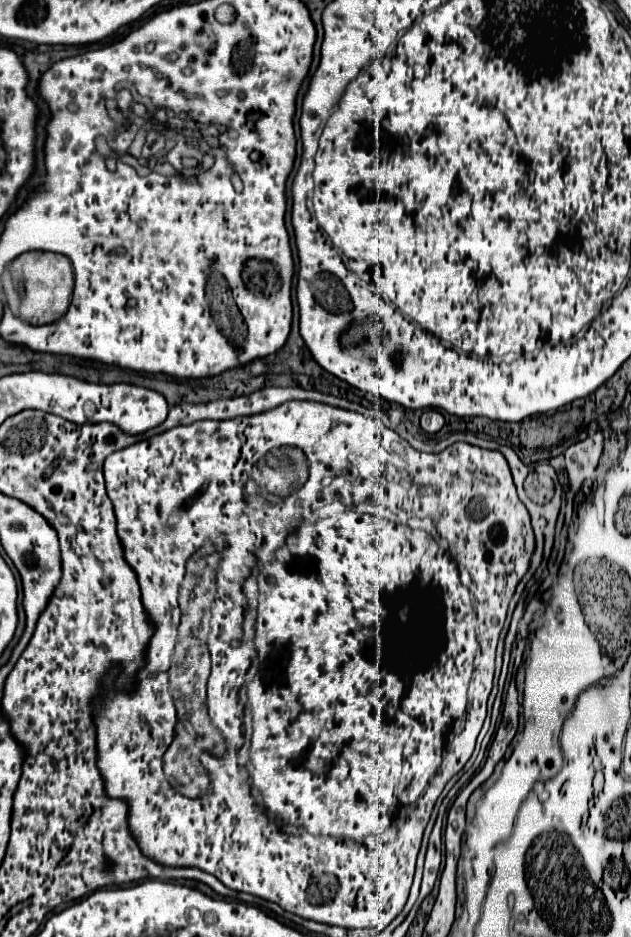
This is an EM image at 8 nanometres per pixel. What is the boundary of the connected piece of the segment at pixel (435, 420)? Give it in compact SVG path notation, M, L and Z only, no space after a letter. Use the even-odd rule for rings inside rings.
M426 410L422 414L422 418L420 418L420 424L422 424L424 432L434 434L434 432L438 432L444 426L444 416L438 410Z

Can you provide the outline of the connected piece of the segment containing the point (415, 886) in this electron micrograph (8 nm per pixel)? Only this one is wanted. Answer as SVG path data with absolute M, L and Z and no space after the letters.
M416 865L415 875L410 889L409 897L406 902L406 905L404 906L403 910L400 913L406 914L406 917L418 899L423 874L423 867L424 865Z

